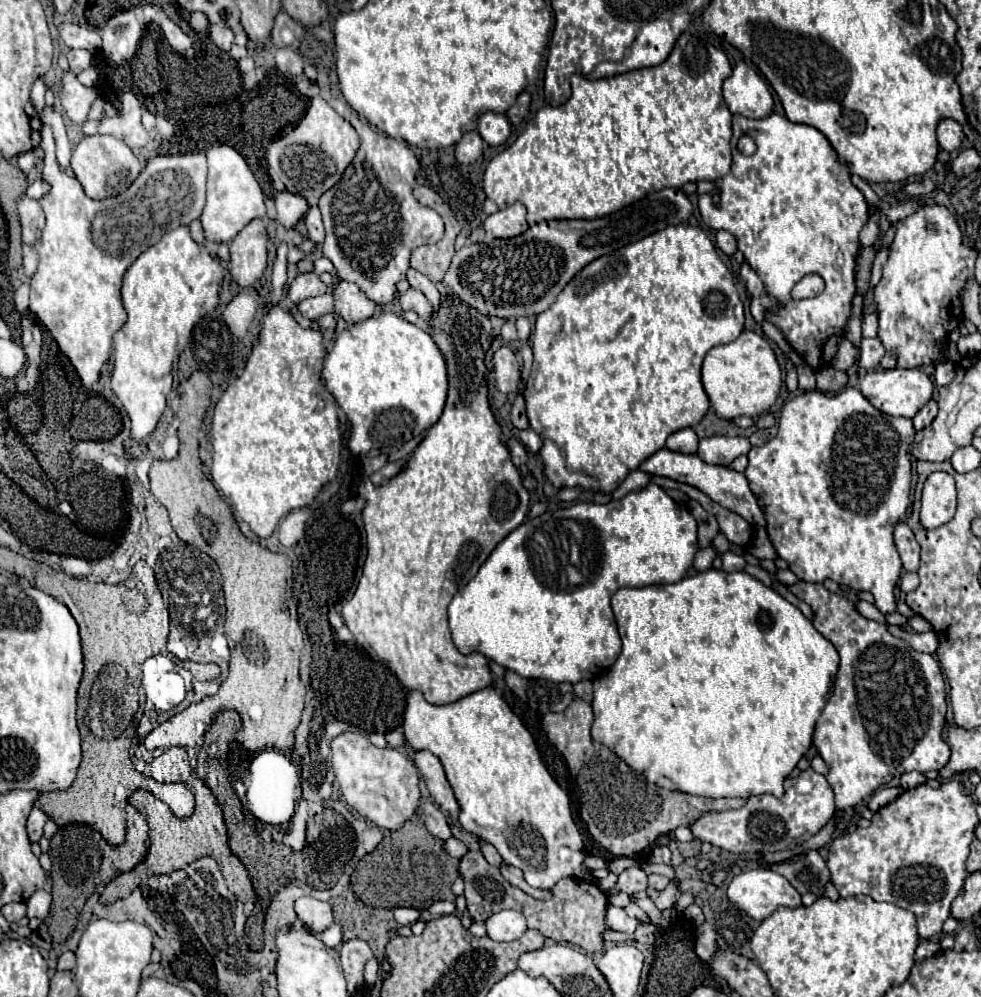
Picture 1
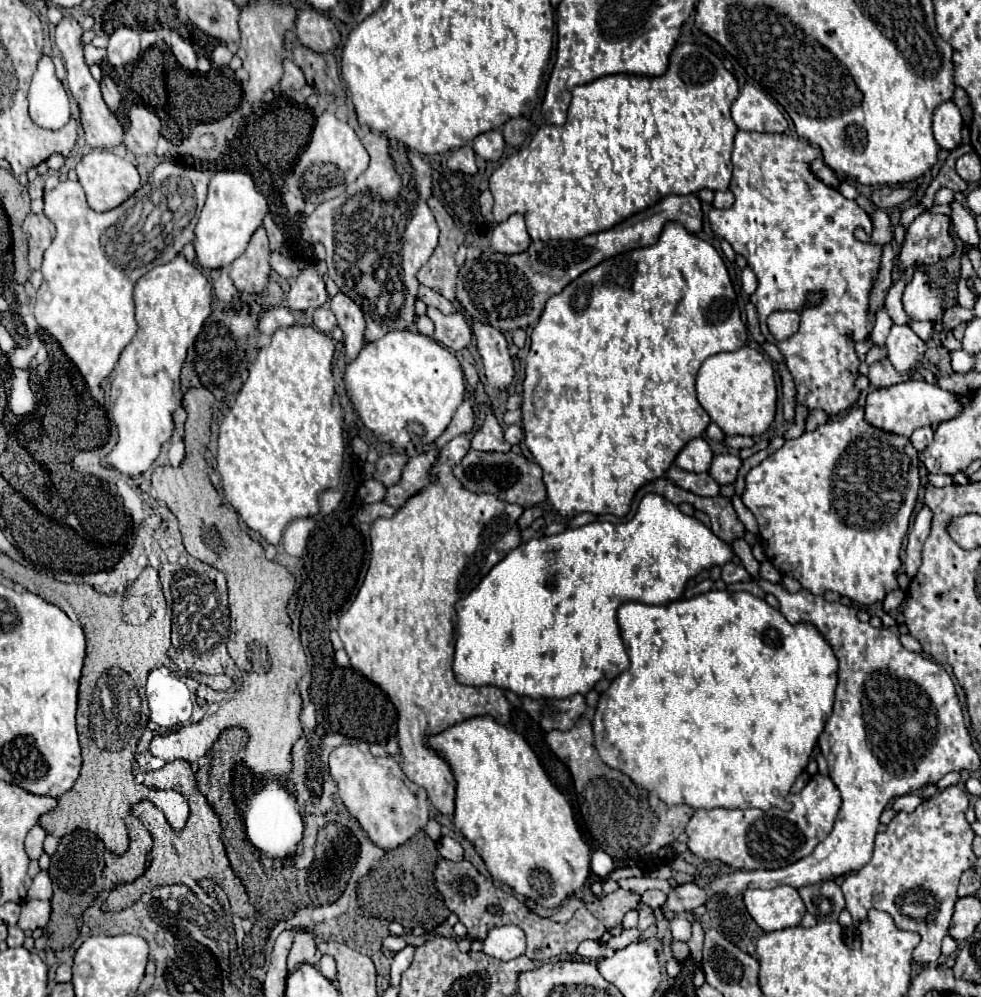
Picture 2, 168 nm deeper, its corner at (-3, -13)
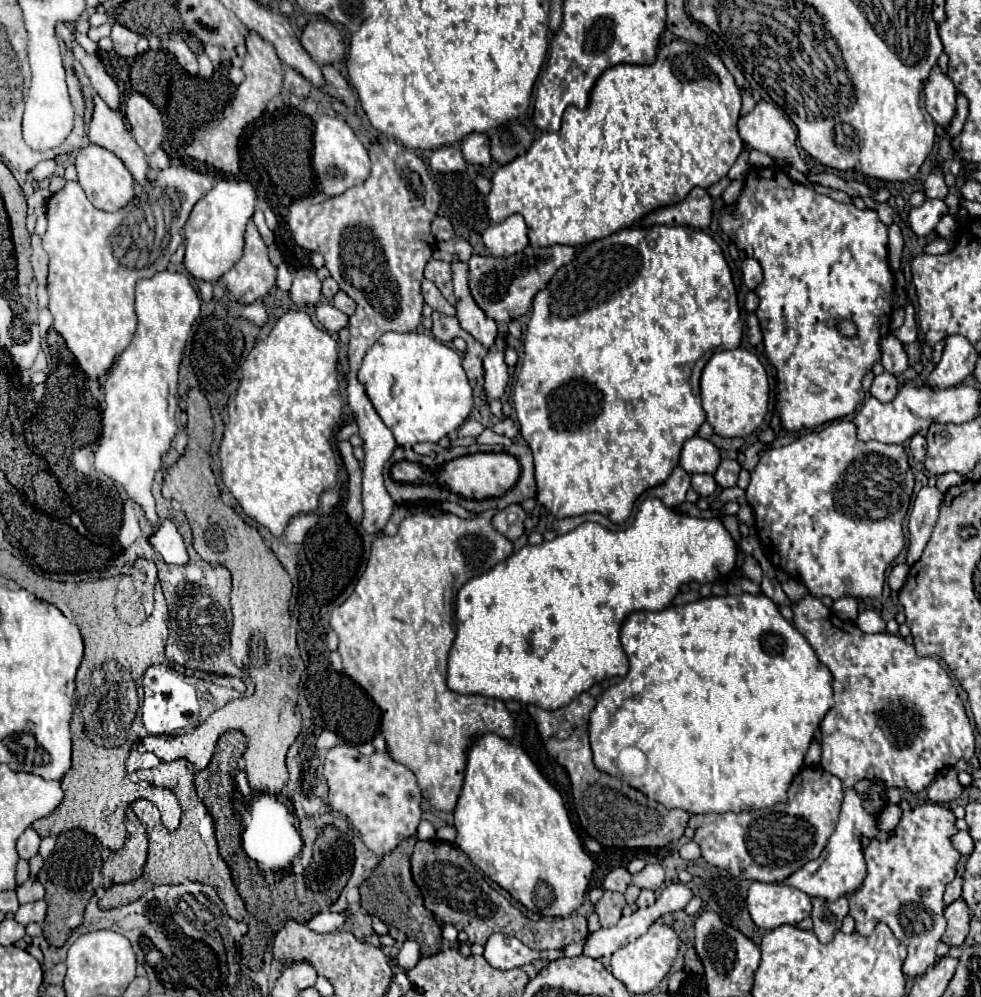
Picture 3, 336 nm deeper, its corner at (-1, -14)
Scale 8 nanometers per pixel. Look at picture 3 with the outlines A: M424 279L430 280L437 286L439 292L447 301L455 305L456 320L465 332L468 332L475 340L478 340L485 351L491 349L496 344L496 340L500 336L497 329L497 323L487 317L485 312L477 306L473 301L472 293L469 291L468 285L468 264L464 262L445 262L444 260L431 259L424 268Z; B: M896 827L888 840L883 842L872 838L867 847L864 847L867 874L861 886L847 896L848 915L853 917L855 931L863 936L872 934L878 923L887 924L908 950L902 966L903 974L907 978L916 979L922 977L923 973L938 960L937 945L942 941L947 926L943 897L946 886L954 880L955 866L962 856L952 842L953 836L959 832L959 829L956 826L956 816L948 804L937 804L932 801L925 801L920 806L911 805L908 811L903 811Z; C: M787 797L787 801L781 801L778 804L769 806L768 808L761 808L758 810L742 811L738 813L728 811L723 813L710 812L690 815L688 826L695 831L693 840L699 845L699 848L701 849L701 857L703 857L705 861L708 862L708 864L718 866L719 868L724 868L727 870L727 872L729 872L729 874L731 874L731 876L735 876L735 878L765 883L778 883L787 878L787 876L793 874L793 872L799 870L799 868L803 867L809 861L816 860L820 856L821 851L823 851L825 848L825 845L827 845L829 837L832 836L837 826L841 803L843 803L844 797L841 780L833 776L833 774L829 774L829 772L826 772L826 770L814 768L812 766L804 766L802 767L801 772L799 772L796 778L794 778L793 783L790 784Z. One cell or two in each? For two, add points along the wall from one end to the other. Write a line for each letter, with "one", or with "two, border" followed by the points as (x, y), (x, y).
A: two, border (450, 263), (451, 284), (455, 301), (453, 304)
B: one
C: one

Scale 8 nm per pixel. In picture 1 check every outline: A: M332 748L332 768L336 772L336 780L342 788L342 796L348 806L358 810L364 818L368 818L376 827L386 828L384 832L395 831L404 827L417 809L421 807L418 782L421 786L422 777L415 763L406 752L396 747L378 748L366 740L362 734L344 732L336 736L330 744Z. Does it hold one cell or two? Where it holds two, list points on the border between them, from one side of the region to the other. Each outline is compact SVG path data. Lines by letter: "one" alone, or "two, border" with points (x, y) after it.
A: one

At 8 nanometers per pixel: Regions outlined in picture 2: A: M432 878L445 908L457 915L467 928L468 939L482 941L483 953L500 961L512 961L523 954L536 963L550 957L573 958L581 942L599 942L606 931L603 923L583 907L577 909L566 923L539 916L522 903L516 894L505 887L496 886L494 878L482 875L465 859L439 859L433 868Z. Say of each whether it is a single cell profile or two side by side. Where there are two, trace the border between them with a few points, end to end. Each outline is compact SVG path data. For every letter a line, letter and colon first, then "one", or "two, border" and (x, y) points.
A: two, border (482, 941), (493, 927), (507, 923), (515, 924), (525, 935), (526, 953)

